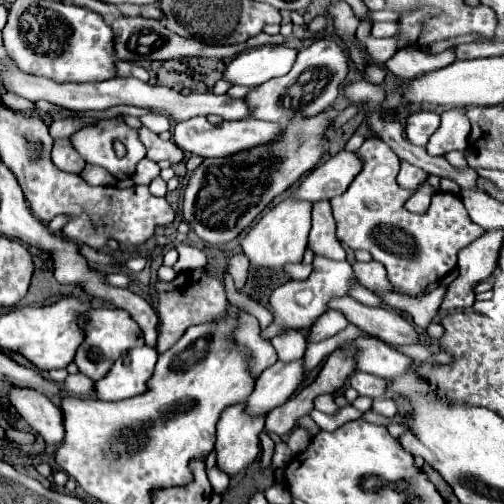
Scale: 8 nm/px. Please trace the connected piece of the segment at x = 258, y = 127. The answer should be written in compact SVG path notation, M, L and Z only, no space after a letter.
M144 114L140 116L142 126L146 126L148 130L152 130L154 134L162 134L162 132L170 132L172 134L172 142L176 146L180 146L184 152L190 154L198 154L202 158L218 158L218 156L232 156L240 150L248 150L252 146L258 144L266 144L278 138L278 134L282 132L284 124L276 124L276 122L264 122L264 120L238 120L238 122L230 122L230 120L222 120L220 124L210 124L206 120L206 116L194 116L190 120L182 120L182 122L172 122L168 120L168 116L164 114Z

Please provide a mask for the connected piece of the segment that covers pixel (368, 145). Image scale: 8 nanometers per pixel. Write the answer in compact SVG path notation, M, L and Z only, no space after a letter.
M366 138L358 150L364 168L348 186L348 190L332 198L332 212L336 218L338 242L352 250L368 250L376 262L380 262L390 282L404 294L418 294L430 282L440 282L448 272L456 268L458 252L484 234L468 216L458 194L434 192L432 204L426 214L412 214L404 208L404 202L414 194L400 188L396 182L400 170L400 158L380 138Z

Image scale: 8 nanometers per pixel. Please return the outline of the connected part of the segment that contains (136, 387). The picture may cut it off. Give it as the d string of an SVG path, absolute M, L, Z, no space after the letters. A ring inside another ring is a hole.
M132 348L126 358L118 358L114 368L96 382L96 396L100 400L126 400L148 390L148 380L156 366L156 348Z

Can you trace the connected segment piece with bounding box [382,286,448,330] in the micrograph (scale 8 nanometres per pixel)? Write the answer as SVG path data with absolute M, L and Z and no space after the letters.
M438 286L434 292L426 294L424 298L410 298L410 296L402 296L402 294L384 294L382 298L388 306L408 312L412 316L414 324L420 330L424 330L430 324L430 320L436 316L446 290L448 290L448 286Z

